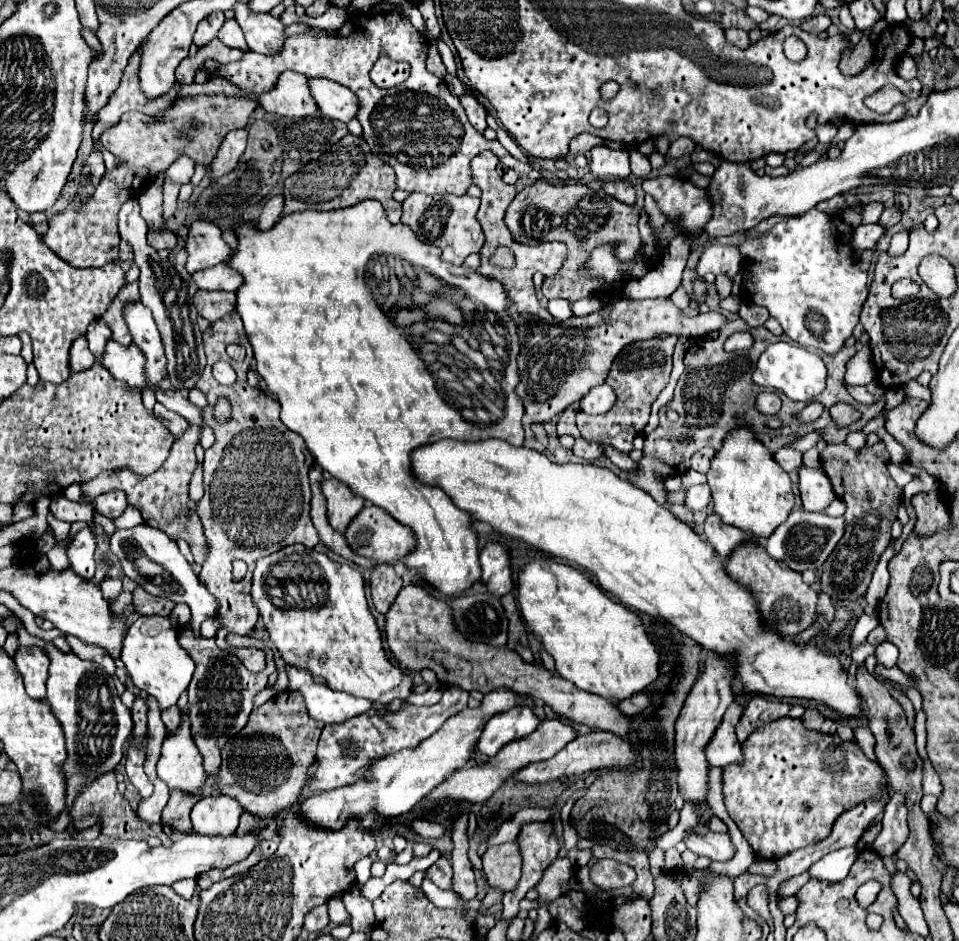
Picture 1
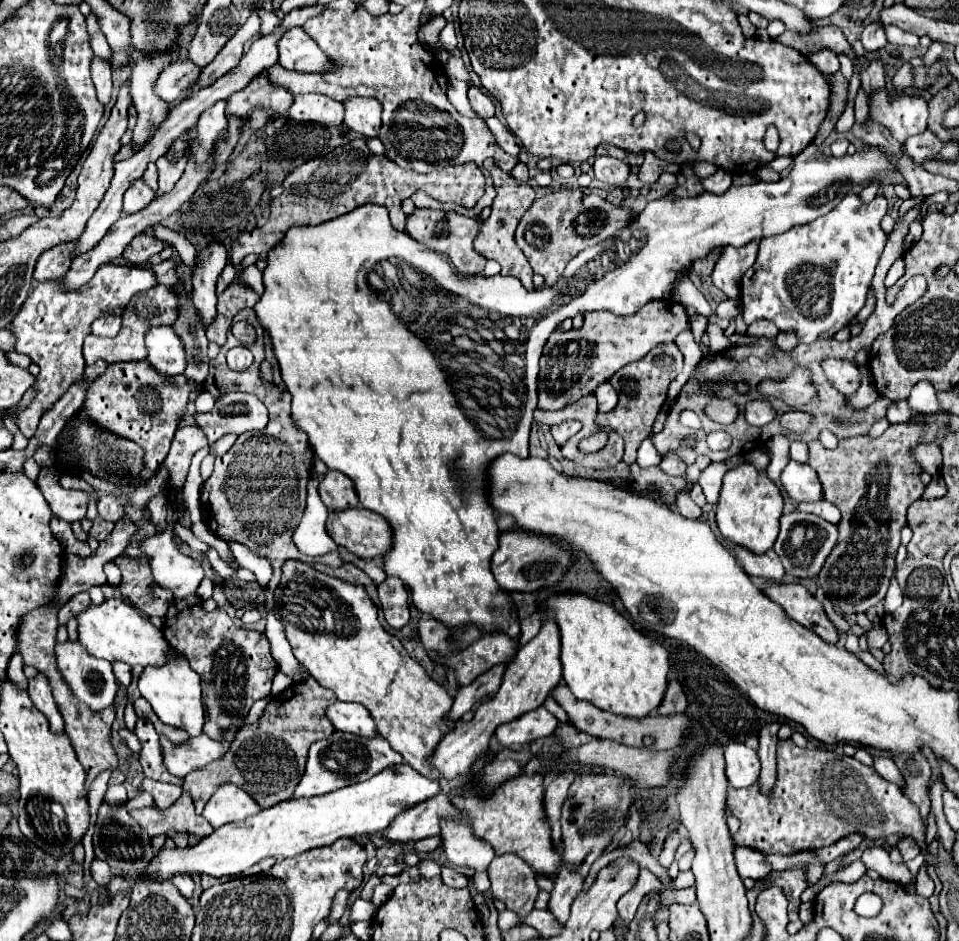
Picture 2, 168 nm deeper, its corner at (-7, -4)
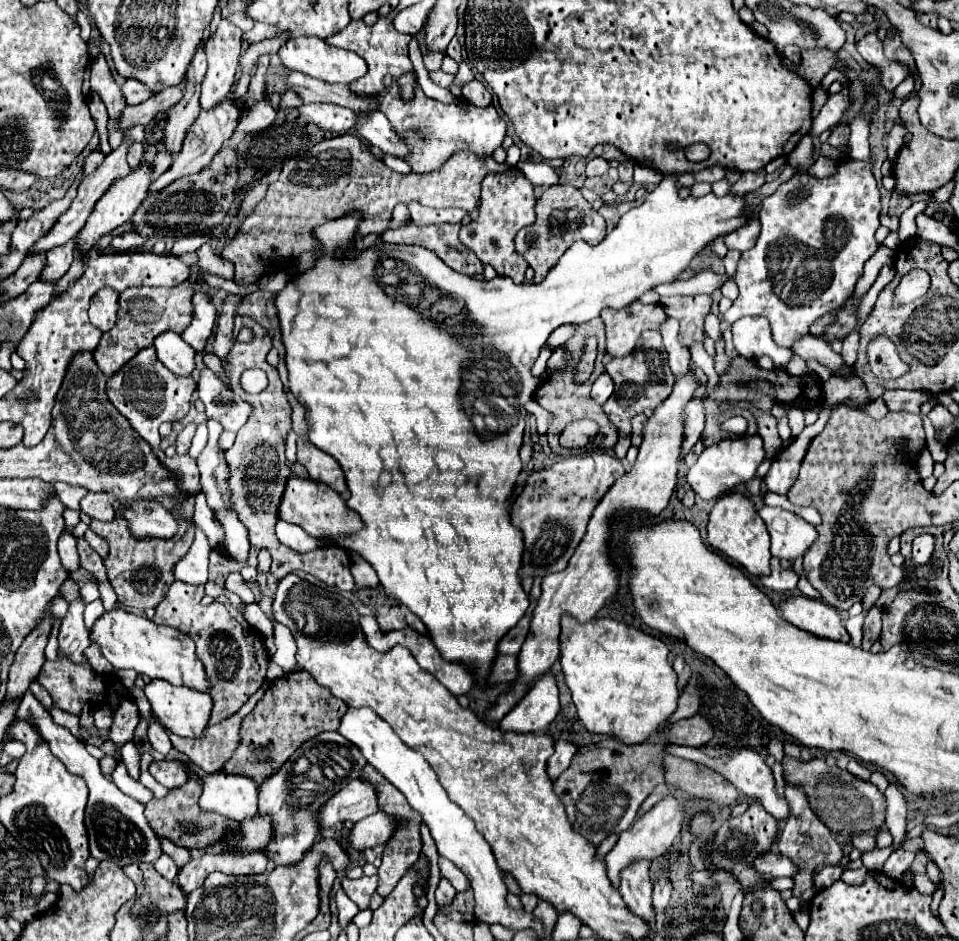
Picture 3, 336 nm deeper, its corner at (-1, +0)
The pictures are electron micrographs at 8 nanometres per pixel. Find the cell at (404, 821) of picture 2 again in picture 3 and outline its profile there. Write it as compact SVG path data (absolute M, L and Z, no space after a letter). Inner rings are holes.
M377 811L377 813L373 813L353 825L351 835L349 835L349 843L359 851L363 851L367 847L383 845L395 833L395 827L397 827L395 817L391 817L383 811Z

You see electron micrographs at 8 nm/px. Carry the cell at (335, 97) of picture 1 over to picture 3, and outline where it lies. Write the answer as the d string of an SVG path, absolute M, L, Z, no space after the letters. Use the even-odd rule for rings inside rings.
M373 111L367 117L357 113L357 133L387 155L393 155L397 159L407 159L411 155L407 143L393 131L391 123L381 111Z

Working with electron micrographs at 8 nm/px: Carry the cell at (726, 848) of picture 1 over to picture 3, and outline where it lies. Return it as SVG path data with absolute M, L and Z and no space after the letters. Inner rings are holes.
M769 851L761 857L757 857L755 869L761 875L769 875L769 877L793 877L799 871L799 867L789 857L781 855L779 851Z

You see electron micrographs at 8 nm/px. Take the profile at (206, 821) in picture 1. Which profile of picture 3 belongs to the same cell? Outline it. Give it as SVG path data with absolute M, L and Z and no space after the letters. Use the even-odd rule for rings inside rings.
M172 748L166 756L166 760L183 761L191 763L193 771L199 773L199 779L203 779L203 795L199 799L201 809L215 811L223 817L241 821L249 815L257 813L257 793L259 785L245 777L245 775L233 775L225 771L217 773L205 773L187 755Z

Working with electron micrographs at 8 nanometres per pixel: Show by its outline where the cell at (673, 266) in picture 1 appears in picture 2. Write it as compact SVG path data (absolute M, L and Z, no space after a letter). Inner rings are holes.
M683 275L683 283L679 283L679 287L675 287L675 293L669 295L671 301L683 303L685 307L693 307L695 311L699 311L701 315L709 317L711 315L711 307L707 303L707 299L703 297L703 293L691 283L689 275Z

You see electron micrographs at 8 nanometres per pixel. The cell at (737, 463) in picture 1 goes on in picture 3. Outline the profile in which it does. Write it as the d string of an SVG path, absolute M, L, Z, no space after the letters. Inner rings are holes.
M739 493L725 495L715 503L715 507L709 515L707 543L713 551L721 553L723 557L729 557L731 561L737 561L743 569L747 569L755 577L769 575L769 571L771 571L771 565L769 565L769 561L771 561L769 533L765 529L765 523L757 515L753 503Z

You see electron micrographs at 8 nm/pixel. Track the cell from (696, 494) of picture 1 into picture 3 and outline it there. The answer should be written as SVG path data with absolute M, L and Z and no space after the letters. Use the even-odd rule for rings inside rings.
M757 433L739 437L739 439L721 439L719 443L713 443L703 449L697 463L689 469L687 483L701 499L715 501L719 495L733 489L735 485L741 485L753 479L763 459L765 459L765 447L763 447L763 439Z

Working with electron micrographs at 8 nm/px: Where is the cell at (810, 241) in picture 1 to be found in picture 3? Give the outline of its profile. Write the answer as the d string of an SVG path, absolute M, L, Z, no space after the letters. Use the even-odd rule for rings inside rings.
M871 153L865 161L855 161L851 157L841 157L837 173L825 179L795 175L781 183L779 189L763 199L759 209L761 235L757 245L745 253L737 263L737 271L731 277L739 287L739 297L733 301L731 309L723 313L725 321L737 321L743 315L763 315L769 319L773 329L773 339L781 347L791 347L801 335L809 333L809 325L821 315L839 309L847 297L853 293L857 279L863 273L865 261L877 251L875 231L879 227L881 195L873 177L875 155ZM803 189L805 199L789 199L787 195Z

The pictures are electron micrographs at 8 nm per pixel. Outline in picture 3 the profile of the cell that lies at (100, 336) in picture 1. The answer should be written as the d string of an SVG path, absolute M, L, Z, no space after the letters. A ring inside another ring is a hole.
M105 287L103 291L97 291L91 299L89 307L89 319L95 327L101 331L109 331L117 319L117 309L119 309L119 293L113 291L111 287Z

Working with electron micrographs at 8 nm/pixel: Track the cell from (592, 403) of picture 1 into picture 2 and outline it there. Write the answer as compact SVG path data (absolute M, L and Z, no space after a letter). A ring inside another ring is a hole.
M603 383L601 387L595 389L595 397L599 401L599 413L609 413L615 409L619 397L617 397L617 391L609 385L609 383Z

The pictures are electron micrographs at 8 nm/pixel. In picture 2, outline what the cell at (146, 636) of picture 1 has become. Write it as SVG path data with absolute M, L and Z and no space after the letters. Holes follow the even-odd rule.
M171 649L171 659L163 667L145 667L139 675L139 691L151 703L155 715L167 723L185 729L189 735L199 735L203 729L203 703L201 703L201 679L191 669L187 657Z

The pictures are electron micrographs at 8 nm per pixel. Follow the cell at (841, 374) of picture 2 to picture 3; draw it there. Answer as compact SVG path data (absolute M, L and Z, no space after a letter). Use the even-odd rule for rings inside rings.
M803 335L797 343L791 347L801 359L817 359L821 365L825 365L831 373L837 373L843 367L843 359L839 353L835 353L829 343L823 339L817 339L813 335Z

